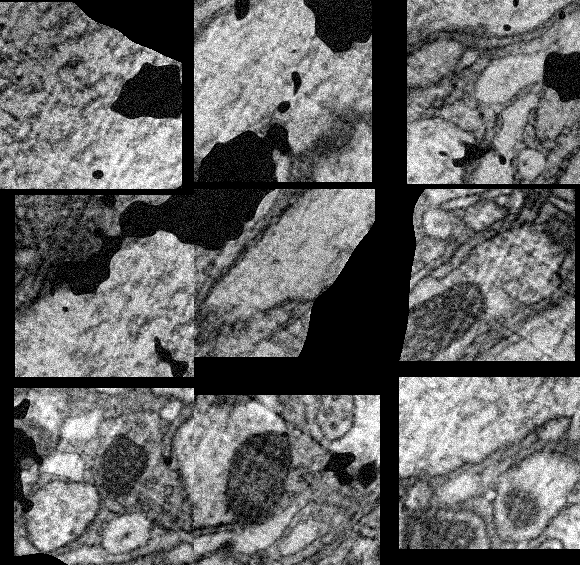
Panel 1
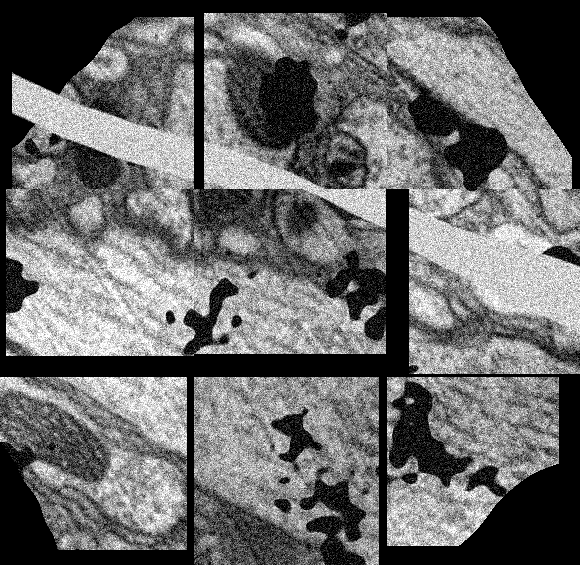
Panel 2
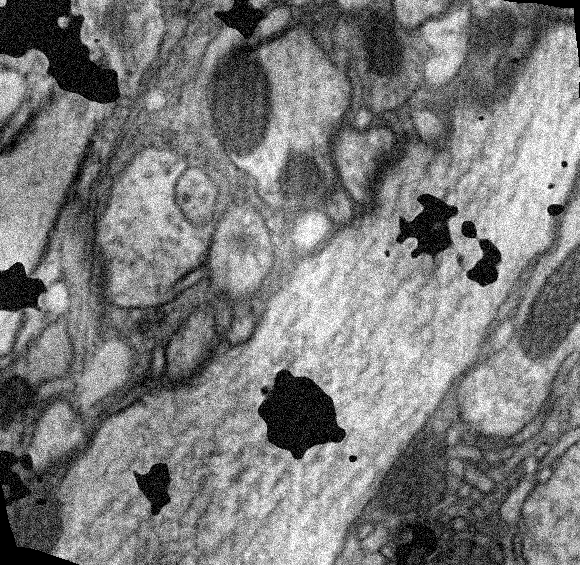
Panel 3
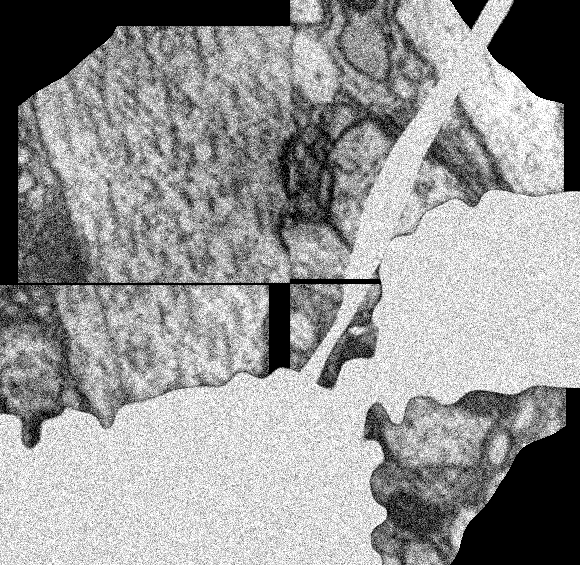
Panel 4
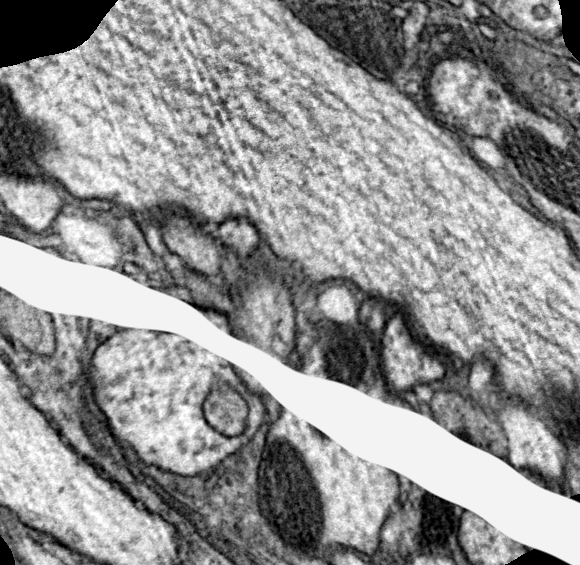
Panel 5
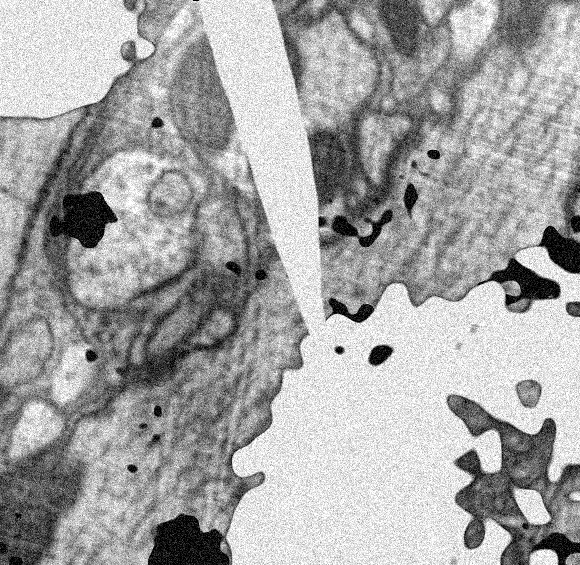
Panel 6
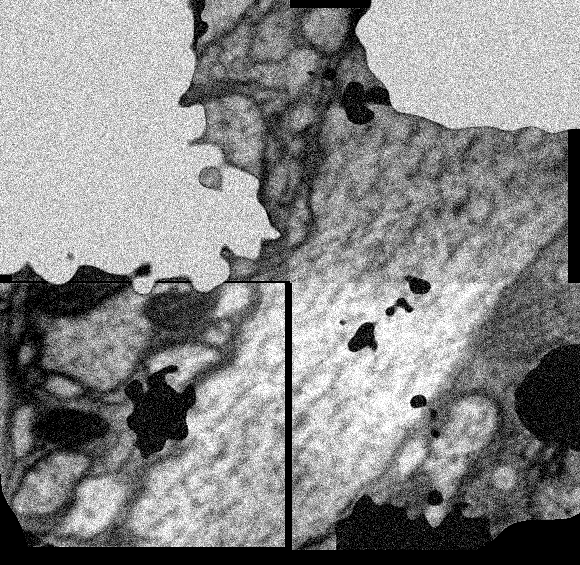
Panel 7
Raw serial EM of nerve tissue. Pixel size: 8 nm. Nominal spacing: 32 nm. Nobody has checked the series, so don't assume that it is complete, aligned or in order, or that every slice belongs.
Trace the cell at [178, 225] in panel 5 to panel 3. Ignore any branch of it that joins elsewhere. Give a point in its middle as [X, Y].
[184, 352]

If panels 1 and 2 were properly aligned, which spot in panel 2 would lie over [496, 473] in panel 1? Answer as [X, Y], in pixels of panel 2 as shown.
[282, 255]

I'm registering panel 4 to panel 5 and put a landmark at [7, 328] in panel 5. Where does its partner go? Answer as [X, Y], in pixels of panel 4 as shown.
[382, 32]

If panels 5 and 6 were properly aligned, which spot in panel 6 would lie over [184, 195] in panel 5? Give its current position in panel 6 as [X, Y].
[174, 387]

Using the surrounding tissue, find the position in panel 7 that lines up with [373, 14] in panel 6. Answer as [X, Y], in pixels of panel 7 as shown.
[57, 402]

